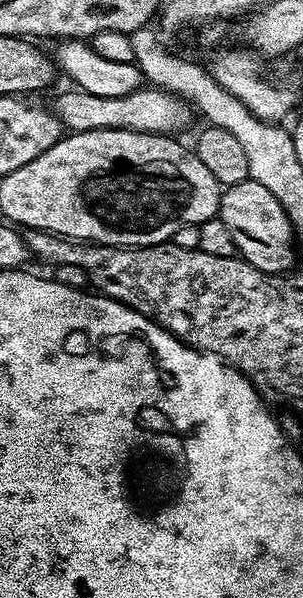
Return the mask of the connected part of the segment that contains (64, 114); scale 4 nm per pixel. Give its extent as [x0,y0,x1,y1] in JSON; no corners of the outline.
[51,85,195,136]

